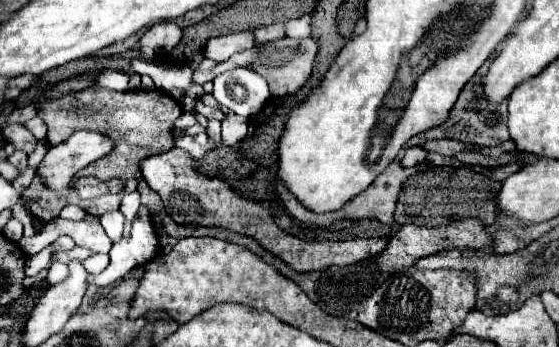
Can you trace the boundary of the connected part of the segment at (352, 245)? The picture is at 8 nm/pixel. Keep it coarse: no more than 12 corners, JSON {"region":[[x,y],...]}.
{"region":[[173,148],[141,162],[183,226],[255,238],[297,272],[347,266],[385,238],[307,242]]}

